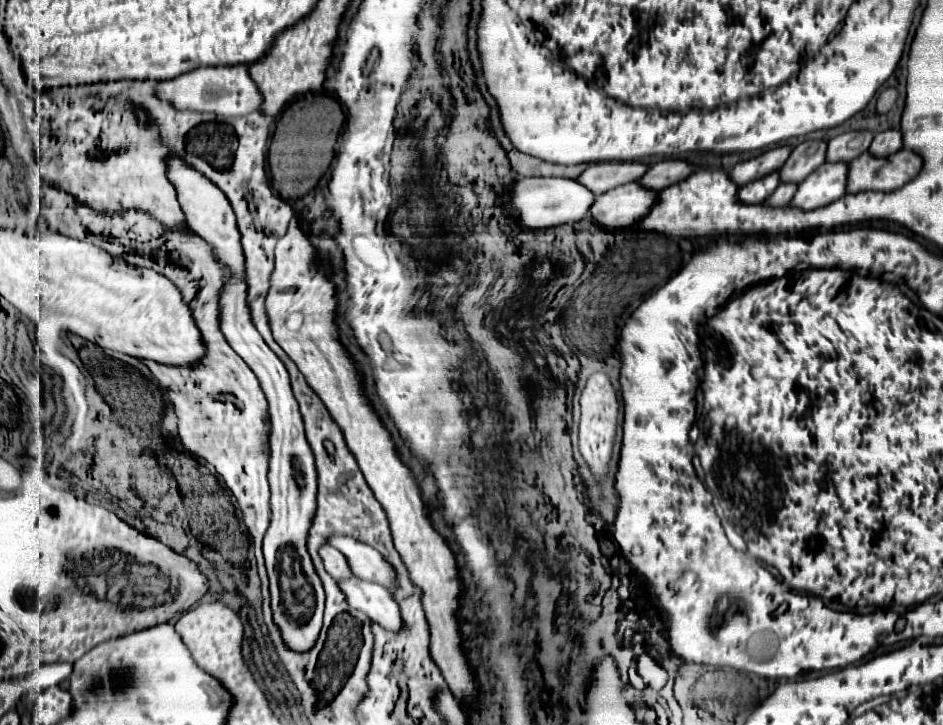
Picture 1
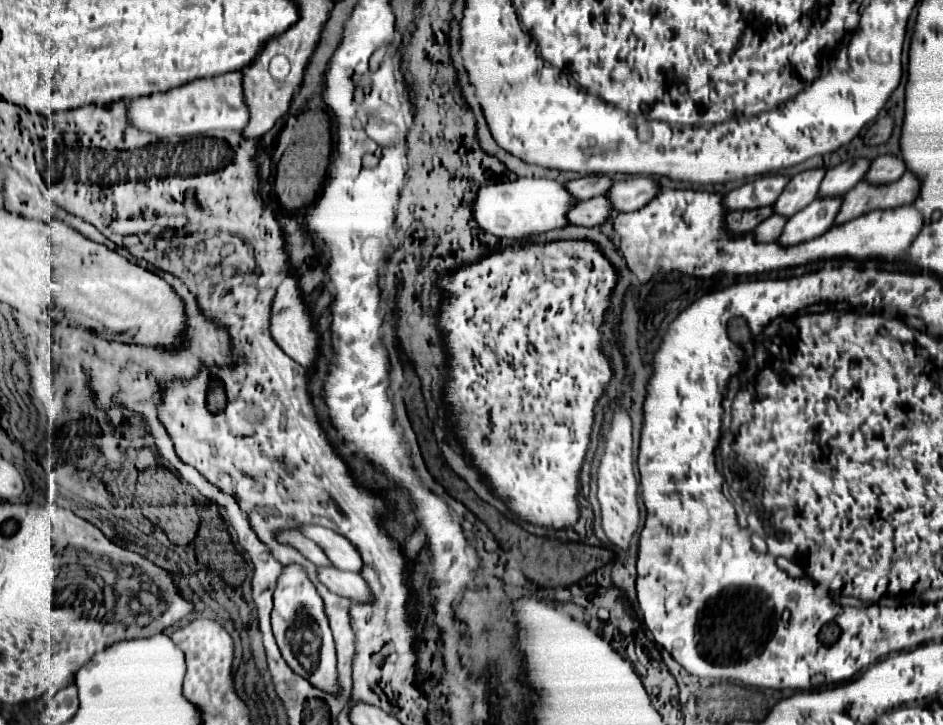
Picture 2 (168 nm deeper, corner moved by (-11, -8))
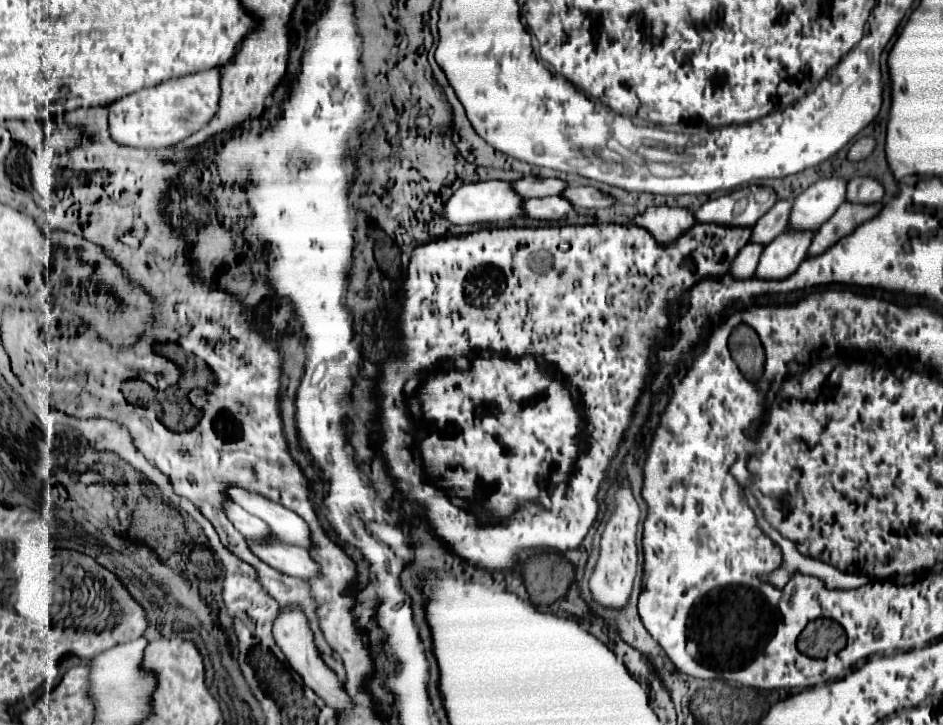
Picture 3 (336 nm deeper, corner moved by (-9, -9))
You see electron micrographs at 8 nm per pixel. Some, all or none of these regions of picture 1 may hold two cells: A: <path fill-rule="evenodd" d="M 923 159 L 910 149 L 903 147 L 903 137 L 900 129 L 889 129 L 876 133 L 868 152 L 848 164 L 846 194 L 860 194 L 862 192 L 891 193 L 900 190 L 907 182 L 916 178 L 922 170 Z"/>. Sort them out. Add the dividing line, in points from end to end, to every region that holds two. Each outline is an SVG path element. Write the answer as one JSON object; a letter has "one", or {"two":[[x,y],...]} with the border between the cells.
{"A":{"two":[[903,148],[885,156],[873,156],[869,151]]}}

